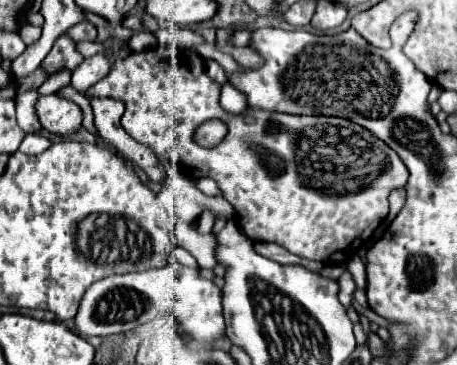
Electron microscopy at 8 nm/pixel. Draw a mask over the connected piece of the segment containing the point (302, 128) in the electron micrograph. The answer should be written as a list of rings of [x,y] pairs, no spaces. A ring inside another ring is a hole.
[[[158,45],[158,49],[132,53],[128,59],[118,61],[100,83],[86,91],[86,95],[126,101],[126,133],[138,143],[152,147],[166,171],[174,167],[182,177],[190,177],[192,181],[200,177],[214,179],[224,199],[234,207],[238,227],[252,241],[278,243],[304,259],[324,263],[350,259],[350,253],[366,243],[388,215],[390,191],[404,187],[408,179],[408,169],[402,159],[384,141],[348,119],[272,113],[256,107],[248,107],[242,115],[224,111],[220,107],[220,85],[206,75],[204,59],[192,49]],[[214,117],[228,123],[228,135],[214,149],[200,149],[192,141],[192,133],[200,123]]]

